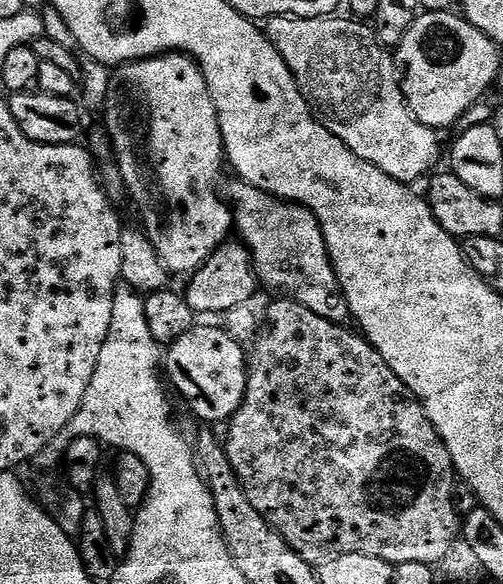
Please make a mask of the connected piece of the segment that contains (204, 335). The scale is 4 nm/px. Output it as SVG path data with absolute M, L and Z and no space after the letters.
M197 324L196 328L186 331L182 339L178 339L173 345L167 346L168 353L162 357L162 369L166 374L166 381L180 392L180 397L196 412L200 421L221 421L227 423L232 420L233 415L240 410L246 395L248 386L248 359L246 349L239 341L235 341L223 328L212 325Z

